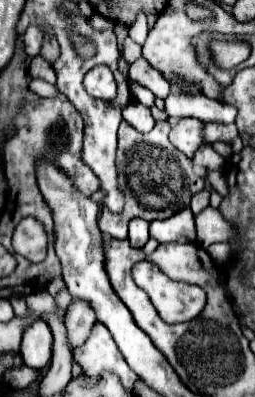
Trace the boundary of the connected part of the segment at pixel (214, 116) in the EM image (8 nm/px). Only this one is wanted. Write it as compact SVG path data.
M172 92L166 98L164 110L170 118L192 116L192 118L200 118L204 122L218 122L218 124L234 122L236 112L238 112L236 106L232 106L232 104L210 100L200 94L182 94L182 92Z

